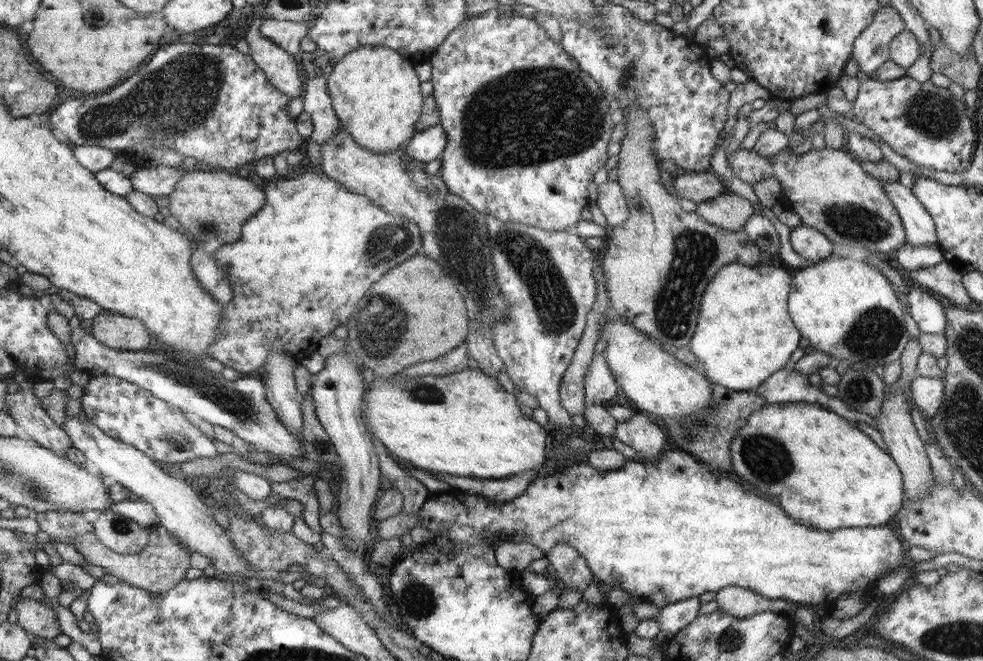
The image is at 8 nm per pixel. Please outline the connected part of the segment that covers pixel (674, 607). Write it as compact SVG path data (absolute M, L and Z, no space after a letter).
M699 597L679 600L664 606L654 619L660 625L660 630L671 636L688 626L699 615L700 606L702 604L700 604Z

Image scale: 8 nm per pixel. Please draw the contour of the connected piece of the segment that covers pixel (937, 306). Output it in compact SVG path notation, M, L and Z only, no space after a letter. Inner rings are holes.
M911 285L907 294L910 316L924 333L944 334L946 317L943 309L945 301L922 287Z

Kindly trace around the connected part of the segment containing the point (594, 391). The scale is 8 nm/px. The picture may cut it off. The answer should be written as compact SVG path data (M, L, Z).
M604 352L593 356L586 376L584 377L586 392L586 409L592 405L603 405L614 402L618 398L618 383L606 363Z

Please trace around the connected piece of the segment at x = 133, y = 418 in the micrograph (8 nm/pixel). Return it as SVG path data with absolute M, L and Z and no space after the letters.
M92 375L83 389L84 394L80 396L81 414L88 421L92 421L92 424L95 424L102 432L106 432L108 436L115 437L116 440L123 441L124 444L130 444L134 448L140 449L158 464L184 463L194 460L194 458L216 458L221 454L216 449L212 441L213 438L208 438L206 434L202 433L196 427L192 417L179 409L172 408L159 397L152 396L152 393L145 388L140 388L137 384L121 380L116 376Z

